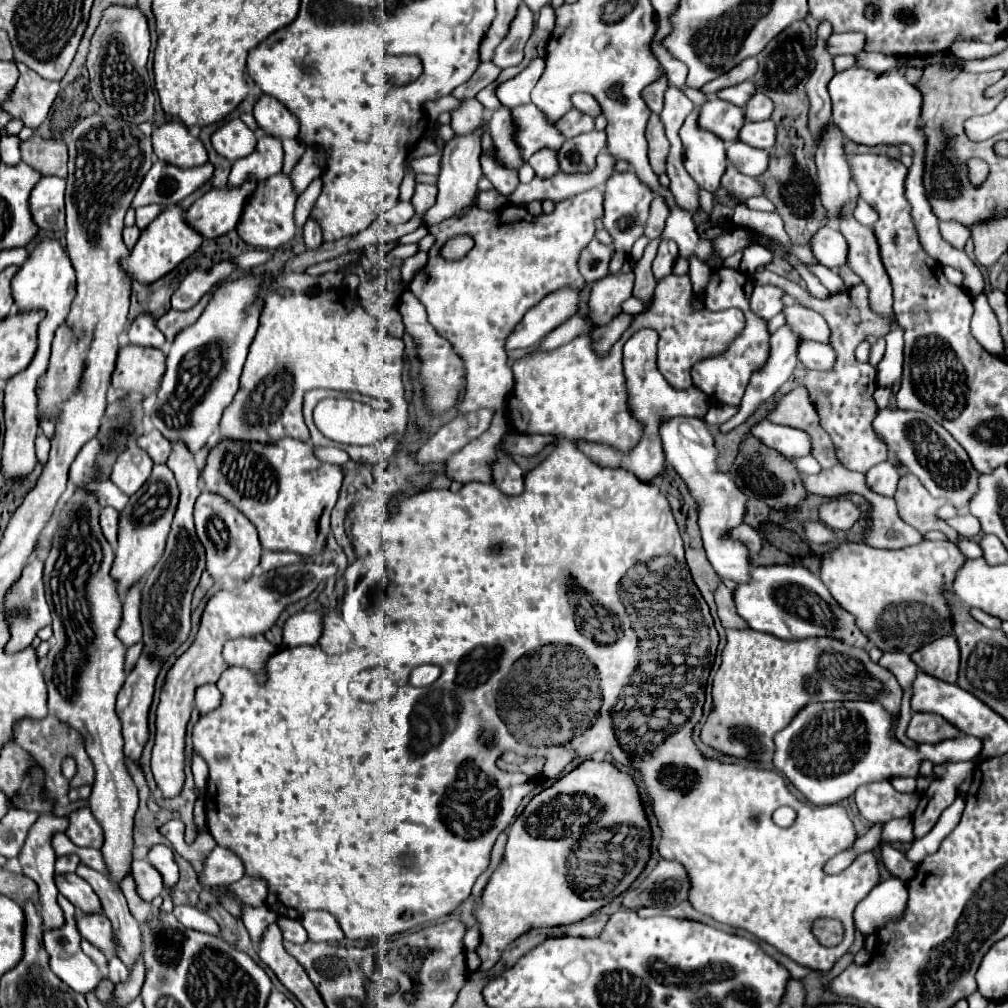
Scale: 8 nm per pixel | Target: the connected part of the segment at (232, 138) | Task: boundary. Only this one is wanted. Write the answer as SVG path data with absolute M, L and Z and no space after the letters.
M233 118L211 136L211 142L217 154L225 156L229 162L235 162L255 150L257 136L239 118Z

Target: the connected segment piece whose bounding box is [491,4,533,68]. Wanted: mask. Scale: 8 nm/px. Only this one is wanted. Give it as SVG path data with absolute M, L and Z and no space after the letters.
M521 4L509 26L507 36L495 48L495 54L491 58L493 64L497 64L499 68L517 66L523 60L523 48L531 32L533 32L533 12L525 4Z

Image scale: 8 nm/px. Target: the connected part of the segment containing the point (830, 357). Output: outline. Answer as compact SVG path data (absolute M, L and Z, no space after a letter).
M803 340L797 346L797 360L811 370L829 370L835 362L835 352L829 344Z

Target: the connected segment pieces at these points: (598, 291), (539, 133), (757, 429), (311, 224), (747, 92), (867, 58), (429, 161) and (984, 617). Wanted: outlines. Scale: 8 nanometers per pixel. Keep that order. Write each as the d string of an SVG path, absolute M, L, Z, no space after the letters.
M619 272L593 284L589 296L589 318L595 326L609 324L621 312L621 304L633 294L633 282L633 272Z
M533 103L522 105L511 110L517 124L517 142L523 150L523 158L529 160L541 148L561 148L565 142L563 134L555 130L553 124L543 120L543 114Z
M761 420L751 428L751 434L759 438L765 446L781 452L783 456L801 458L811 452L809 436L803 430L797 430L791 426L781 426L769 420Z
M309 218L303 226L303 240L305 244L313 244L313 248L317 248L323 242L323 230L319 226L319 222L315 218Z
M747 80L747 82L741 82L737 86L729 86L729 88L719 90L717 96L725 102L731 102L731 104L743 108L747 104L747 100L753 96L753 92L755 92L755 84L751 80Z
M861 51L855 56L857 58L856 66L873 70L877 73L897 68L899 66L899 61L896 56L881 53L868 53L865 51Z
M441 154L413 158L413 160L409 162L407 170L409 170L411 174L437 174L437 172L439 172L439 158L441 158Z
M973 608L970 610L971 615L980 623L982 623L984 626L987 626L988 628L1000 628L1001 627L1001 620L999 618L995 618L994 616L991 616L982 610L979 610L977 608Z

